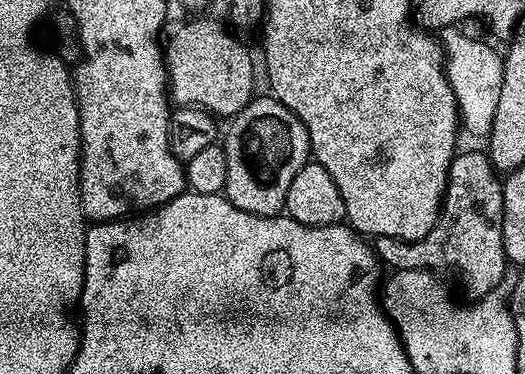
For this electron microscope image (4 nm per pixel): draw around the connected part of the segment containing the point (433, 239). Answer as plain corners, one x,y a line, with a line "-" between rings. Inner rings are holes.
484,149
458,153
449,165
449,179
445,181
445,196
441,204
441,214
435,228
414,242
400,242
397,238
373,238
371,245
380,261
385,262
394,271
398,270
458,270
462,274
461,282
470,294
470,299
480,300
502,285
501,274
507,267
503,252
503,192
502,179
494,169
488,153

